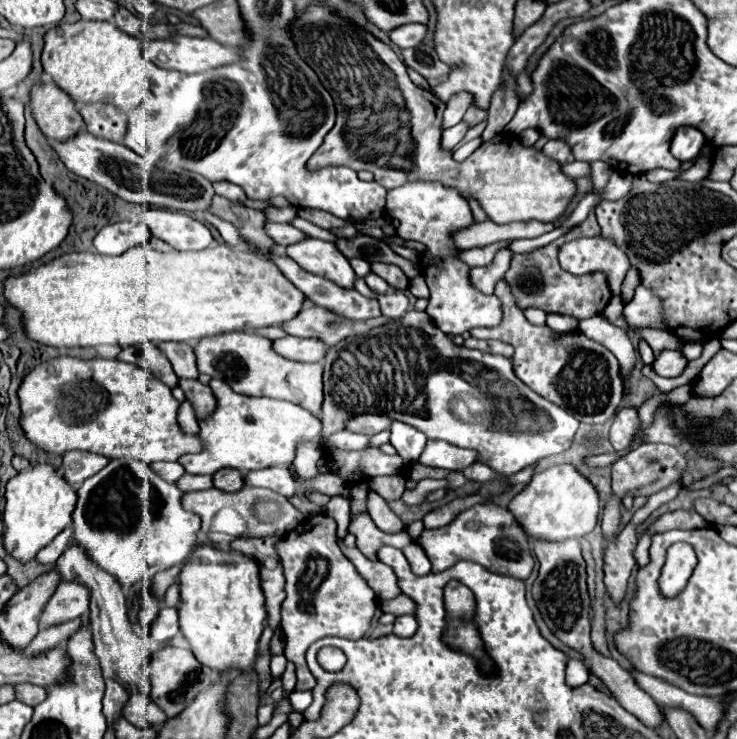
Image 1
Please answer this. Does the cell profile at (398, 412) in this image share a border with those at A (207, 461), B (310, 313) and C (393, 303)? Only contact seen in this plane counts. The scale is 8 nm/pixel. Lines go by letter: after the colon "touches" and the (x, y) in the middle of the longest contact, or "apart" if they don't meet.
A: touches (321, 428)
B: touches (339, 341)
C: touches (399, 318)

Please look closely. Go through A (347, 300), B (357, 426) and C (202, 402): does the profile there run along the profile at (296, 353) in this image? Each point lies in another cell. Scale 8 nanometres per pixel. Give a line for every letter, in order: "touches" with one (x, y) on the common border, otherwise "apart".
A: apart
B: apart
C: apart

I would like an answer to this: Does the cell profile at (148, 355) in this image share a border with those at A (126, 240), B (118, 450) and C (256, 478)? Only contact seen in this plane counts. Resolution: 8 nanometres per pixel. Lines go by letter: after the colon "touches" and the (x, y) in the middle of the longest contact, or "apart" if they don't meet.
A: apart
B: touches (145, 369)
C: apart

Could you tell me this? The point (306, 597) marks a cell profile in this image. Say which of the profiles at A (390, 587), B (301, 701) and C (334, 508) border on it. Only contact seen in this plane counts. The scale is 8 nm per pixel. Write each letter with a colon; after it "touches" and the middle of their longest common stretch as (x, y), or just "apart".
A: touches (357, 569)
B: touches (303, 690)
C: touches (335, 522)

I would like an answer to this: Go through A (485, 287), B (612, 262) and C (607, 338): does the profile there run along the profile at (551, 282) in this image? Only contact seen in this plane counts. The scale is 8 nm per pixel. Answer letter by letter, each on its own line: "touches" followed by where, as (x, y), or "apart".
A: touches (508, 266)
B: touches (582, 273)
C: touches (590, 316)

